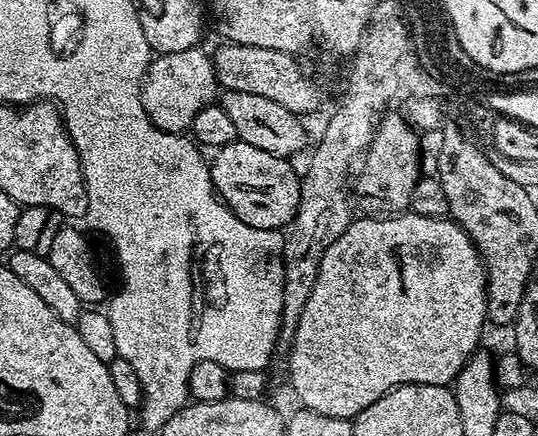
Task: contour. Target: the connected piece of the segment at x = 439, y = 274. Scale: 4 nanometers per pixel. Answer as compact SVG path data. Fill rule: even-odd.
M400 213L397 215L400 215L397 219L353 218L352 224L346 229L346 233L342 233L342 237L338 237L338 241L334 241L334 245L330 245L330 249L326 249L326 253L322 257L322 265L318 265L318 277L314 281L314 289L310 292L310 298L306 301L306 307L302 309L302 315L298 317L296 332L290 344L290 350L292 352L288 355L288 379L292 382L293 393L300 398L300 401L298 401L300 407L309 407L314 413L326 413L326 417L342 417L343 419L353 420L358 413L362 413L362 409L374 405L374 401L378 401L378 397L390 393L395 387L401 387L407 383L448 387L455 380L456 374L462 369L462 365L466 365L468 358L481 346L480 334L483 333L484 327L486 328L486 320L488 317L488 310L486 309L486 301L488 300L488 275L484 271L484 262L480 260L480 255L476 252L476 246L470 241L465 231L457 223L452 222L451 218L434 219L413 213Z

